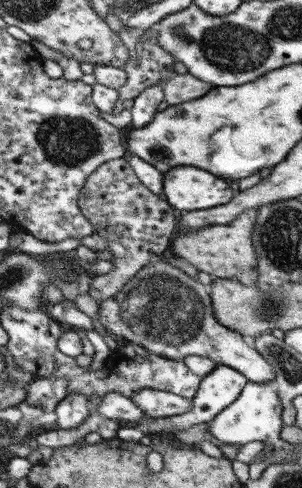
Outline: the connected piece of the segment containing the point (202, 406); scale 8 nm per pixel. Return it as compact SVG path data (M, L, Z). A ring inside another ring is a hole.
M216 365L208 375L201 378L194 396L190 398L191 407L188 412L169 417L148 418L140 422L140 425L136 425L136 427L118 427L116 437L123 441L139 442L140 438L144 435L154 437L160 434L160 432L172 434L174 429L184 430L193 424L208 423L239 395L246 382L246 378L237 370L224 365Z

